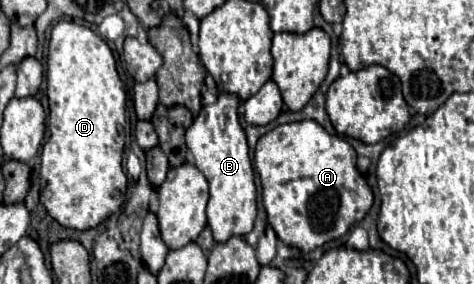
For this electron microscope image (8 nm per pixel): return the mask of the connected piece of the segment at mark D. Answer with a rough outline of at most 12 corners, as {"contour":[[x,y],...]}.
{"contour":[[48,44],[40,202],[90,230],[124,202],[126,94],[108,44]]}

